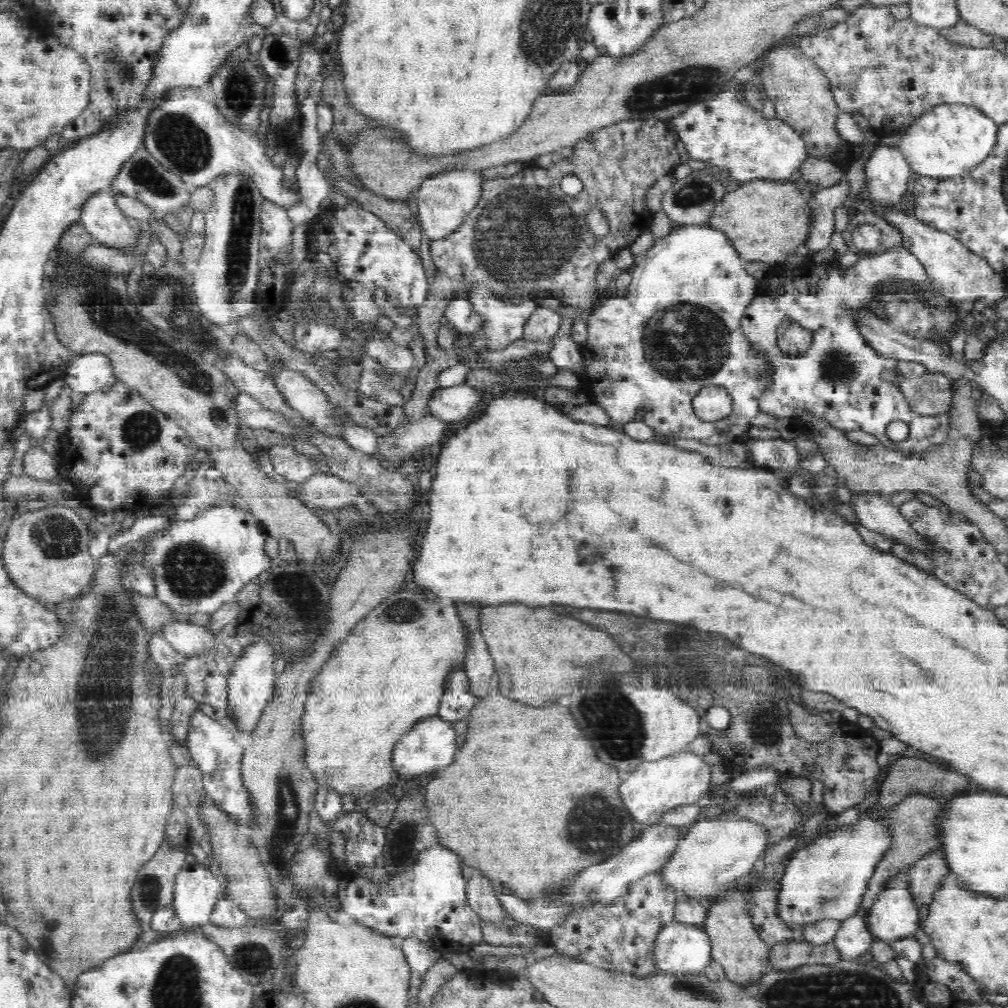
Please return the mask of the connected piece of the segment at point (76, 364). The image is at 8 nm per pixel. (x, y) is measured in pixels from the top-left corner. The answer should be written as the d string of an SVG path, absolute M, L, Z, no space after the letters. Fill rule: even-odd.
M99 353L77 355L64 374L65 383L72 391L88 394L107 388L108 378L113 374L110 360Z

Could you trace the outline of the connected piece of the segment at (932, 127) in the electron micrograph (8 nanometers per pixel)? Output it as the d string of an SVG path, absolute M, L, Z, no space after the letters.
M962 103L933 106L906 126L898 148L904 153L914 175L942 178L962 175L982 163L997 143L999 124L978 107Z

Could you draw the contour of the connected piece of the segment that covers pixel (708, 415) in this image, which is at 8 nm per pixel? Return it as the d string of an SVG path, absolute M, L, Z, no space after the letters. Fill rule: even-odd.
M706 384L702 390L692 398L691 413L704 422L716 422L726 418L733 407L733 396L730 396L727 388Z

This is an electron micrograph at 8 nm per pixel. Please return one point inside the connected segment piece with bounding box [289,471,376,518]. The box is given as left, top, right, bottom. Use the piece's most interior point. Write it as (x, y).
(327, 491)

